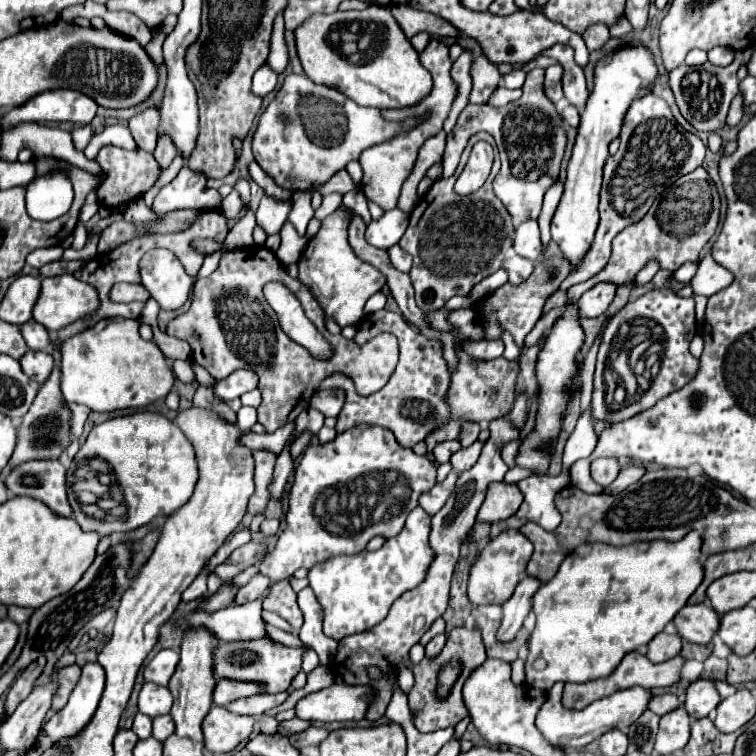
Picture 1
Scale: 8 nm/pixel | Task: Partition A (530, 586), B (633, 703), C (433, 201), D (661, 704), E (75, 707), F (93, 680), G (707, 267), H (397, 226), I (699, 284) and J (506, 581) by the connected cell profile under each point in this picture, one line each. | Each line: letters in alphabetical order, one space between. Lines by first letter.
A
B
C
D
E F
G I
H
J

